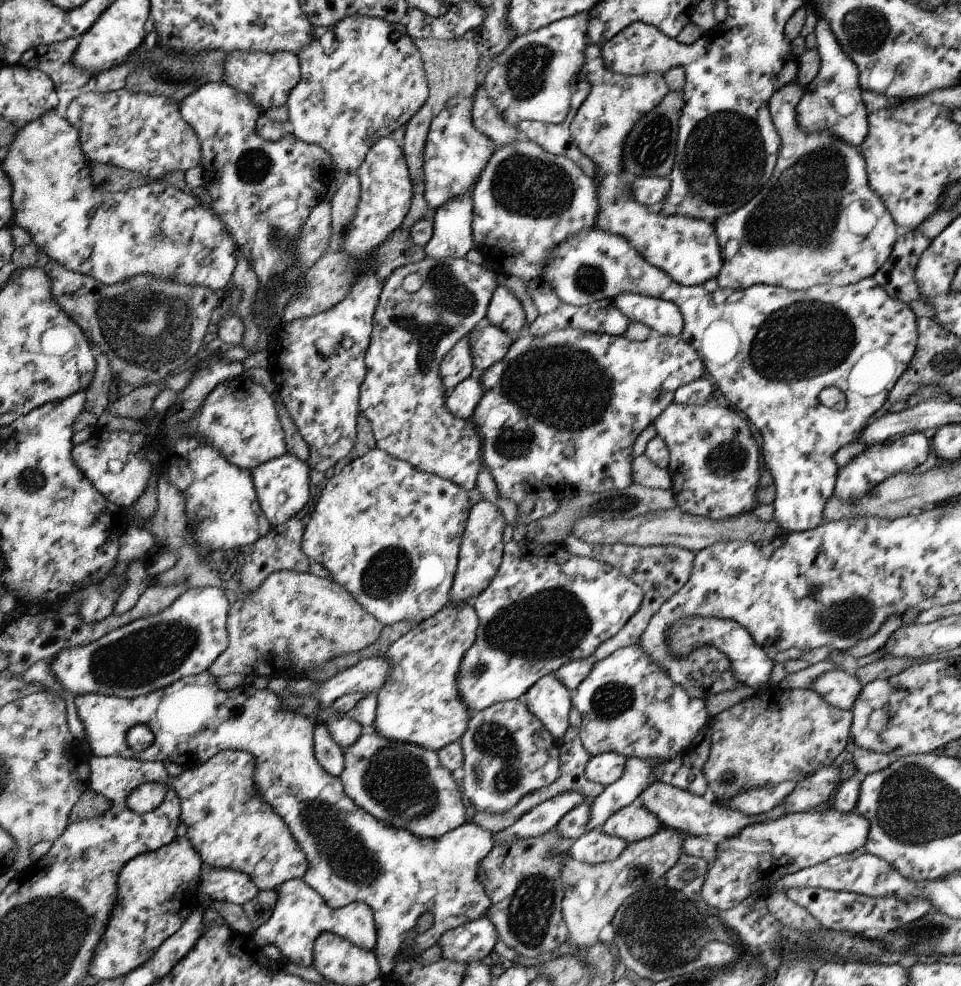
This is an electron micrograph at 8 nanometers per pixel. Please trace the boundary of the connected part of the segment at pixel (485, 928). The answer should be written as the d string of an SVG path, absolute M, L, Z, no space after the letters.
M486 916L445 932L436 945L440 947L442 959L476 965L494 950L498 937L497 930Z

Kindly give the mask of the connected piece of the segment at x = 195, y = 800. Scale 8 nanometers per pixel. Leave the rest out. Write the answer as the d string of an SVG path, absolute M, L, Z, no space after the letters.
M226 749L198 767L186 768L178 776L168 779L167 783L151 782L140 785L132 794L128 794L127 807L136 814L148 814L163 803L170 790L174 791L182 805L182 821L187 826L185 836L198 850L204 866L245 872L260 891L277 889L287 880L302 879L310 864L308 856L300 848L283 817L264 801L255 789L254 776L255 758L252 753L240 749Z

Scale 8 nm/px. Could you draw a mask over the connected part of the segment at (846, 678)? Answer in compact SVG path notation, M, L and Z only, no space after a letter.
M838 667L816 677L812 681L811 689L819 693L828 704L850 710L858 702L863 690L855 675L844 672Z

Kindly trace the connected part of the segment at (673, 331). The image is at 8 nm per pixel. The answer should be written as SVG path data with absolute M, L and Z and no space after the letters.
M621 293L615 299L629 322L642 323L659 335L678 337L683 332L683 315L672 301L655 299L638 293Z

